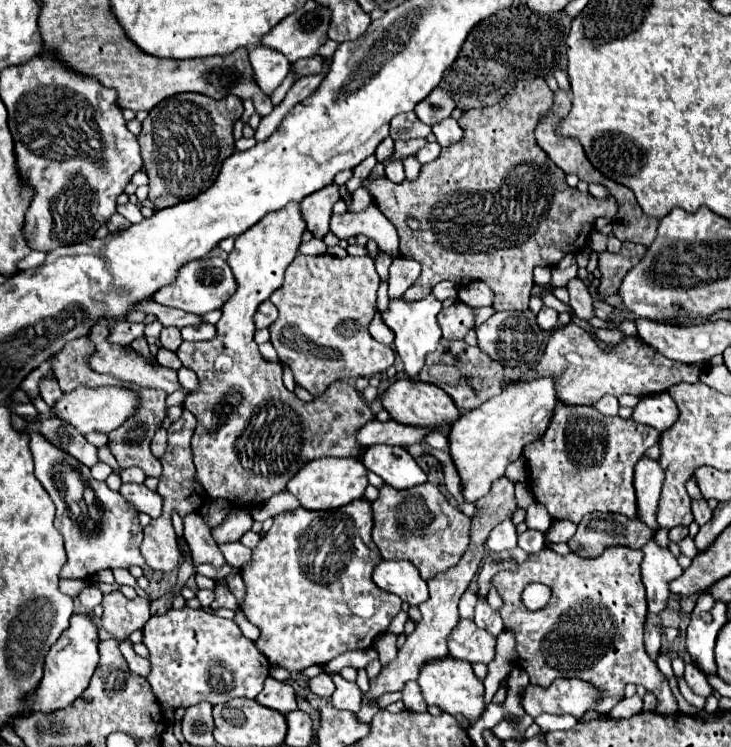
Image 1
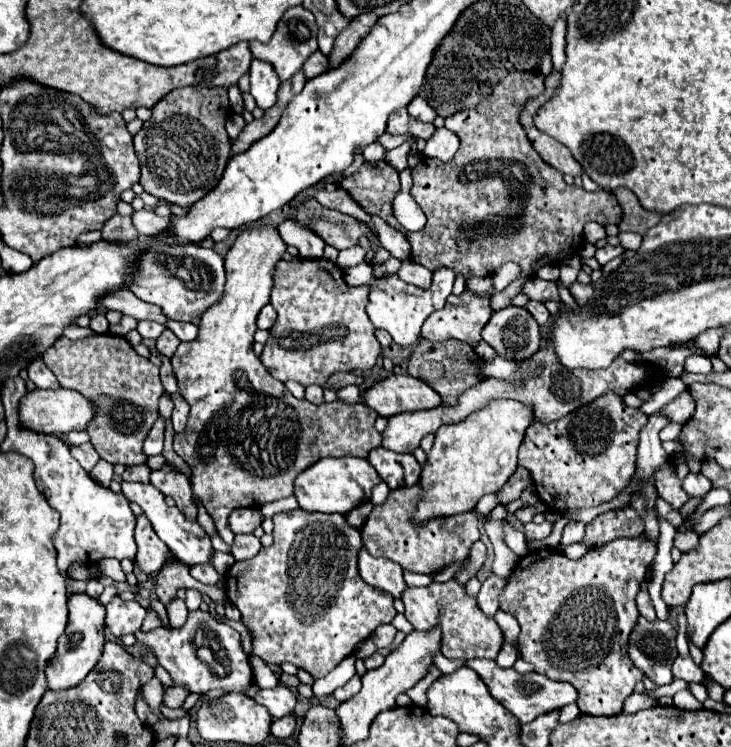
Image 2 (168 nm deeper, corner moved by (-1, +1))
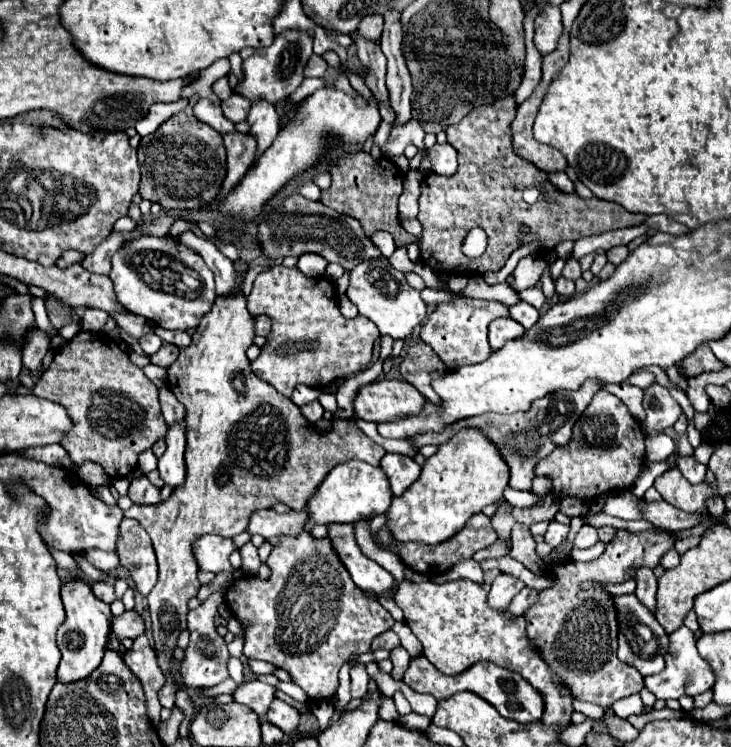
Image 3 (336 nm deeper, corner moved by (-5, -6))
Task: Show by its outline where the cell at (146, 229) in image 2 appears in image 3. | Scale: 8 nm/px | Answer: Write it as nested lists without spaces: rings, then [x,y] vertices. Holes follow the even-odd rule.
[[[184,231],[176,237],[176,241],[180,245],[200,253],[204,263],[214,271],[214,275],[216,275],[216,295],[228,295],[228,291],[232,291],[232,287],[236,287],[236,281],[234,281],[236,275],[234,275],[232,261],[226,255],[222,255],[210,239],[200,239],[192,231]]]

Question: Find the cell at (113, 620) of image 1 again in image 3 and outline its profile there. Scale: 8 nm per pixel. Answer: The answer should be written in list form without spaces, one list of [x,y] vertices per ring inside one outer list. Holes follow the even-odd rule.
[[[124,611],[122,615],[112,619],[112,631],[120,641],[126,637],[136,639],[144,633],[144,621],[136,611]]]

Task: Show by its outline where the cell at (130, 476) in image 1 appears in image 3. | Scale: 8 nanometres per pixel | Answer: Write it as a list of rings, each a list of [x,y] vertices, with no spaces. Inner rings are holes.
[[[138,477],[130,483],[128,497],[138,505],[156,505],[160,503],[160,489],[148,481],[148,477]]]

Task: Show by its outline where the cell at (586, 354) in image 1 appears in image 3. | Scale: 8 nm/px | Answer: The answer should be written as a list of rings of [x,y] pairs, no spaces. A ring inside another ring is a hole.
[[[590,379],[590,381],[584,381],[584,385],[576,391],[556,391],[552,395],[536,399],[528,411],[518,411],[512,415],[478,415],[472,419],[458,419],[454,423],[444,425],[444,429],[440,433],[426,431],[426,433],[418,433],[414,437],[408,437],[408,441],[414,445],[414,449],[420,449],[422,445],[428,445],[428,443],[442,445],[462,427],[480,427],[500,447],[500,453],[504,453],[504,459],[512,471],[510,487],[520,489],[520,491],[530,491],[532,479],[534,479],[532,467],[540,459],[544,459],[544,455],[548,455],[548,451],[552,451],[558,445],[568,443],[568,439],[572,435],[574,421],[582,415],[582,411],[588,407],[592,397],[600,389],[602,389],[602,381]]]

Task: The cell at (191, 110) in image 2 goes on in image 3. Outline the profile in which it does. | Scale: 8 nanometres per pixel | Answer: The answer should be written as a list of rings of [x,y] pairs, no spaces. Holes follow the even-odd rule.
[[[190,99],[186,111],[172,115],[166,123],[162,123],[154,133],[142,137],[138,145],[138,163],[142,169],[140,195],[152,203],[160,203],[164,209],[204,209],[208,207],[220,193],[224,177],[226,177],[226,149],[222,135],[212,129],[208,123],[202,123],[194,117],[192,107],[196,99]]]

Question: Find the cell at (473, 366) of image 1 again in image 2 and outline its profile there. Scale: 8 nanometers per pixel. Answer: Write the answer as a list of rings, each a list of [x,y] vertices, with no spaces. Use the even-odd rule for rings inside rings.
[[[422,338],[420,344],[416,344],[414,352],[408,358],[408,374],[424,380],[434,392],[438,392],[438,396],[442,398],[444,404],[456,404],[458,396],[464,390],[468,390],[480,382],[480,376],[478,376],[480,362],[482,362],[482,358],[468,344],[462,344],[458,340],[430,342],[430,340]]]

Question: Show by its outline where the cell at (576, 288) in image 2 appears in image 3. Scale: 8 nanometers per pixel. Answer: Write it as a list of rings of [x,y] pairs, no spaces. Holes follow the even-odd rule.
[[[560,277],[560,279],[556,281],[556,291],[558,291],[558,295],[574,297],[574,293],[576,293],[576,289],[574,289],[574,281],[568,281],[568,279]]]

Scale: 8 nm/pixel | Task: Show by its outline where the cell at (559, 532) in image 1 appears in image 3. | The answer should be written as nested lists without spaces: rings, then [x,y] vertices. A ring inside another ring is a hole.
[[[582,525],[582,529],[578,531],[578,535],[576,535],[576,539],[574,539],[574,547],[578,547],[578,549],[588,549],[588,547],[592,547],[596,541],[598,541],[596,529],[590,527],[590,525]]]

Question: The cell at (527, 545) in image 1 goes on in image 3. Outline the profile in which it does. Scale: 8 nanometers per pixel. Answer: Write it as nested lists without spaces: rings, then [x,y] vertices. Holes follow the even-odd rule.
[[[552,521],[550,527],[548,527],[548,531],[546,531],[546,535],[544,535],[544,541],[550,547],[558,547],[566,539],[566,535],[568,535],[568,527],[562,525],[562,523],[558,523],[558,521]]]

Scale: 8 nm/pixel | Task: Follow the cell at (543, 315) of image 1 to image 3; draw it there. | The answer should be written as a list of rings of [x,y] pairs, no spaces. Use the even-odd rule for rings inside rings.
[[[522,301],[522,303],[510,307],[510,317],[516,319],[516,321],[520,321],[526,329],[530,329],[530,327],[534,327],[538,323],[540,313],[532,305],[528,305],[528,303]]]

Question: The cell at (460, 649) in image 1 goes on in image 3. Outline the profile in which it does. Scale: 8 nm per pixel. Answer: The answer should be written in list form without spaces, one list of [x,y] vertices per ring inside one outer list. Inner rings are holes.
[[[456,579],[456,581],[448,581],[442,585],[424,581],[424,583],[400,583],[400,591],[396,593],[396,605],[404,611],[404,621],[410,625],[412,633],[420,639],[422,647],[424,647],[424,655],[426,659],[438,667],[438,671],[442,671],[444,675],[460,675],[462,671],[466,671],[470,665],[478,663],[478,661],[492,661],[500,667],[518,671],[528,683],[532,683],[546,699],[546,707],[544,707],[544,719],[542,723],[546,727],[568,727],[570,725],[570,717],[574,713],[572,709],[572,695],[568,691],[568,687],[564,687],[560,683],[560,679],[556,679],[556,675],[552,675],[552,671],[548,671],[544,667],[544,661],[540,659],[540,655],[536,655],[536,649],[532,647],[532,643],[528,643],[526,637],[526,623],[524,617],[516,617],[512,619],[506,611],[492,611],[486,605],[486,595],[488,595],[488,585],[482,583],[474,583],[470,579]]]

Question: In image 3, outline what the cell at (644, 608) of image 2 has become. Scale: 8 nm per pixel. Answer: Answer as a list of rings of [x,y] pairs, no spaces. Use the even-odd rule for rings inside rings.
[[[642,567],[638,573],[636,573],[636,597],[640,599],[642,605],[646,605],[652,613],[656,611],[656,577],[652,573],[652,569],[648,567]]]

